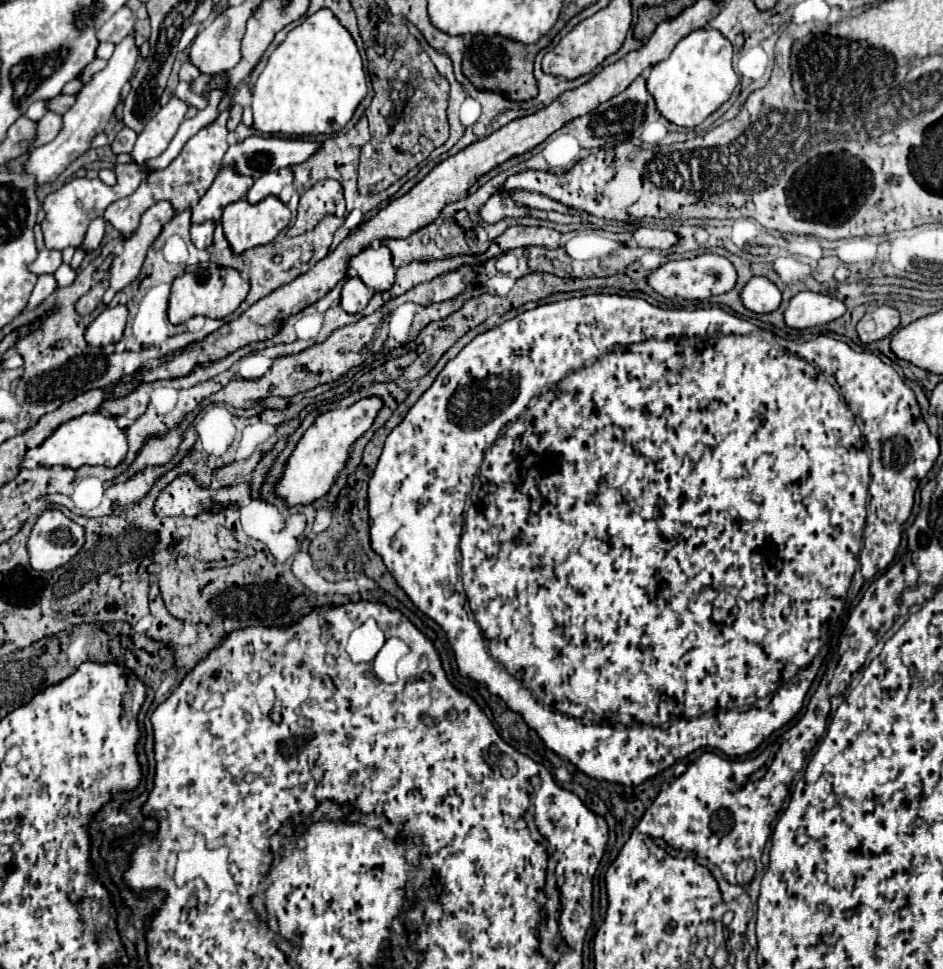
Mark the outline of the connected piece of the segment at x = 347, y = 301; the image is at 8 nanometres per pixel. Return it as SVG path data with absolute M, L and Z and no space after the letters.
M351 277L347 279L341 291L341 307L343 311L355 315L367 307L371 297L373 297L373 289L365 287L365 283L361 283L359 277Z

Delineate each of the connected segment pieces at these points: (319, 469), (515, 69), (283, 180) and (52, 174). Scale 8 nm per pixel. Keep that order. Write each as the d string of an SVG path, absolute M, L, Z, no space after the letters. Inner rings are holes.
M369 397L347 409L337 409L321 415L295 447L285 467L285 475L277 485L279 497L283 497L289 505L309 505L313 503L313 499L323 497L333 485L335 475L343 469L353 443L373 425L373 419L379 413L381 405L383 403L379 397Z
M561 9L561 17L557 25L535 45L521 45L509 41L505 37L483 37L483 35L467 35L465 37L465 55L463 55L463 75L473 83L479 91L497 91L511 101L529 101L537 95L537 81L533 77L533 59L535 55L551 43L551 39L563 29L563 25L577 15L579 9Z
M287 167L287 169L281 169L281 171L265 173L265 175L261 175L261 177L253 183L253 187L249 189L247 201L249 201L251 205L255 205L255 203L259 203L261 199L265 199L265 197L269 197L269 195L279 195L281 189L283 189L285 185L289 185L291 181L293 181L293 173L291 173L289 167Z
M131 35L125 37L119 45L115 45L115 53L109 59L107 67L103 71L95 73L89 83L85 83L83 91L79 93L77 103L63 115L63 129L59 131L59 135L53 141L29 151L29 159L25 163L25 173L35 177L37 187L43 187L43 185L55 181L77 157L81 157L91 147L91 141L95 139L95 135L103 133L107 121L111 119L111 115L119 103L123 85L131 79L131 75L135 71L137 55L139 55L139 49L133 45Z

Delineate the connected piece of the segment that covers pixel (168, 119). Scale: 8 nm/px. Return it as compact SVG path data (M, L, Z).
M171 97L169 103L145 125L143 133L137 137L137 143L131 151L135 161L143 163L151 157L159 157L167 149L179 125L183 123L185 113L187 113L187 103L183 103L177 97Z

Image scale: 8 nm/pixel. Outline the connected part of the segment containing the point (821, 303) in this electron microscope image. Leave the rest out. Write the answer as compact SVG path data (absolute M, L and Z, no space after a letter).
M801 291L789 301L789 307L785 309L785 323L793 329L807 329L835 321L845 311L847 307L835 297Z

